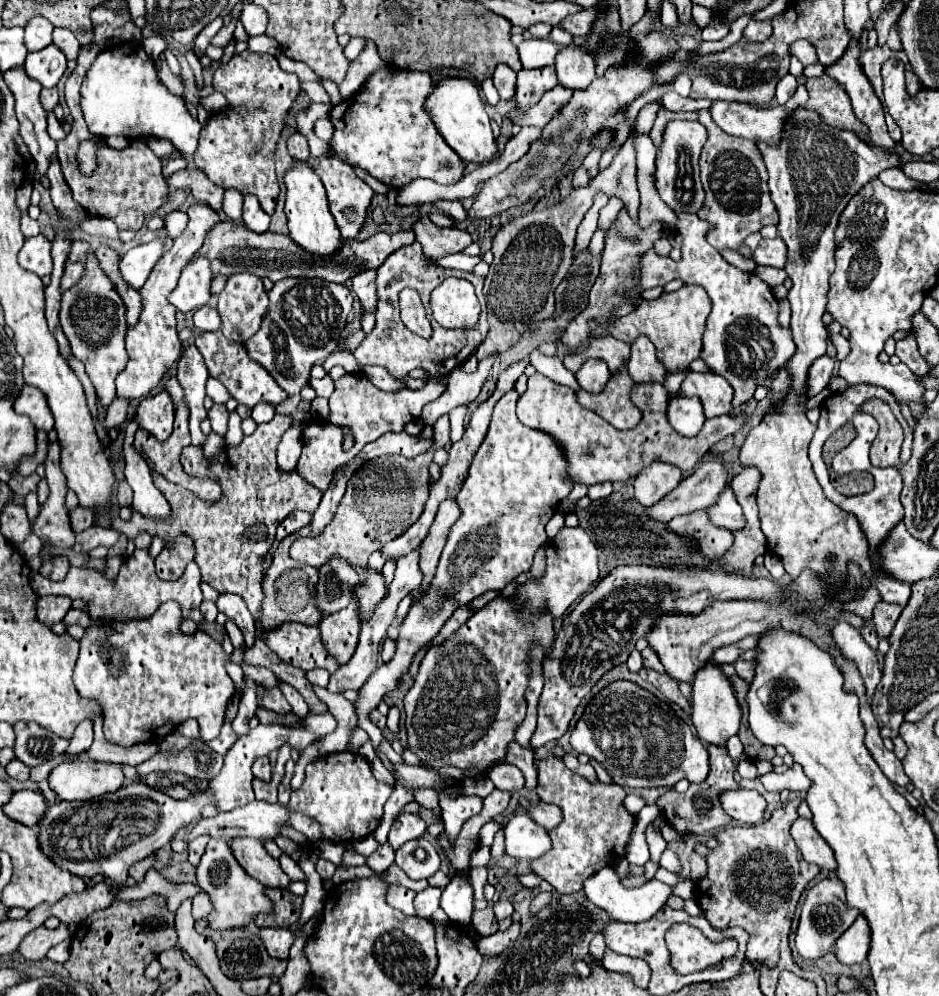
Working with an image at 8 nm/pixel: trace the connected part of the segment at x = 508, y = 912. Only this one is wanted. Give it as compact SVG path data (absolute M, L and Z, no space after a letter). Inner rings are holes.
M508 887L508 889L504 889L504 891L502 891L500 901L494 905L494 915L496 915L496 919L498 919L498 921L502 921L502 919L506 919L506 917L512 917L514 909L512 909L512 905L508 903L508 897L510 897L512 893L516 893L516 891L518 891L516 887Z

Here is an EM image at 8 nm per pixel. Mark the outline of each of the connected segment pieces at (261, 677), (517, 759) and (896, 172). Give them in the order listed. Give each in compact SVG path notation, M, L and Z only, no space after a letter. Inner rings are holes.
M242 662L241 667L246 675L256 681L258 684L267 688L278 686L278 680L274 673L264 667L250 666L246 662Z
M517 741L510 743L510 755L504 759L504 763L512 763L516 765L524 777L526 777L526 789L536 789L536 769L534 769L534 755L530 751L526 751L524 747L520 747Z
M886 169L886 171L882 171L880 175L878 175L878 179L884 183L884 185L888 185L888 187L896 187L896 189L904 189L904 191L910 191L910 189L916 189L916 187L920 187L918 183L914 183L912 179L908 179L900 169Z

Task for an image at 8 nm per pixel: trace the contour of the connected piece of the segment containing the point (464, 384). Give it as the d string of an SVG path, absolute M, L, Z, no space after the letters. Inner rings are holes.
M488 357L488 359L480 361L478 371L472 373L472 375L452 371L448 375L448 381L450 383L448 383L446 391L438 399L434 399L432 403L428 403L424 407L420 419L424 423L430 423L430 421L436 421L440 415L446 415L452 409L470 403L478 395L478 391L480 391L482 383L484 383L484 379L486 379L486 375L490 371L490 367L492 367L492 361L494 361L494 357Z

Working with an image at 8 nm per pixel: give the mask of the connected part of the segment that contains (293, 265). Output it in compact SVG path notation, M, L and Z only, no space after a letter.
M222 221L210 231L206 237L206 243L202 251L210 255L210 263L214 267L214 275L234 275L248 271L260 279L268 277L270 281L280 281L286 277L318 277L324 281L332 283L346 283L354 275L368 271L368 269L378 269L386 257L396 251L398 247L410 245L414 241L414 231L398 231L394 235L390 233L376 233L366 241L356 241L356 239L342 239L342 245L338 251L332 255L316 255L310 251L304 251L304 247L298 247L290 235L282 233L254 233L246 229L244 225L236 225L230 221Z

